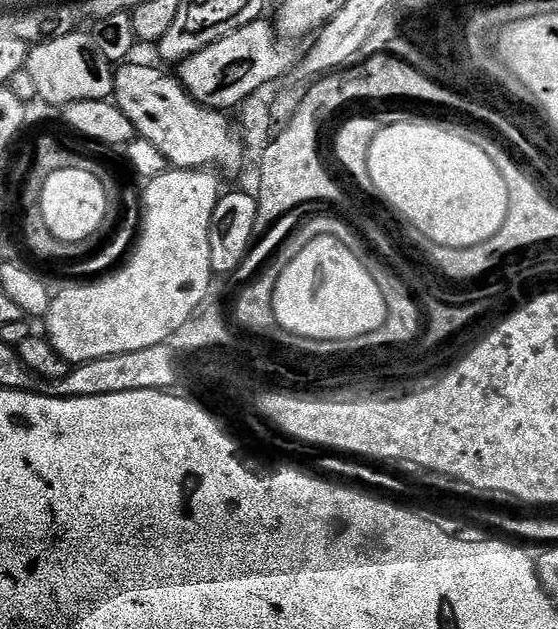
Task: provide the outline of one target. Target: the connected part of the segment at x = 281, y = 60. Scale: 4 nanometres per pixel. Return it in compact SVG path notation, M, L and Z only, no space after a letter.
M264 21L246 24L179 63L180 83L195 102L201 102L211 110L228 112L231 106L243 106L250 94L261 88L262 84L283 79L291 70L293 73L298 62L298 54L296 58L296 50L292 47L295 45L291 41L281 40L273 23Z

